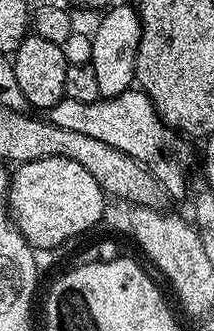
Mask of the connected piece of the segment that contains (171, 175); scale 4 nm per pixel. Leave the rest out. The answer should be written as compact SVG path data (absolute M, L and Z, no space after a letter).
M128 91L116 97L104 97L95 101L74 101L71 95L64 96L63 100L56 103L49 111L49 120L57 127L65 127L68 131L78 131L80 135L90 135L92 139L101 139L101 143L109 143L109 147L117 147L117 151L125 151L137 163L141 163L167 191L168 198L183 197L187 193L187 177L183 174L183 165L171 153L163 153L163 141L173 136L172 130L163 124L155 105L142 91Z

